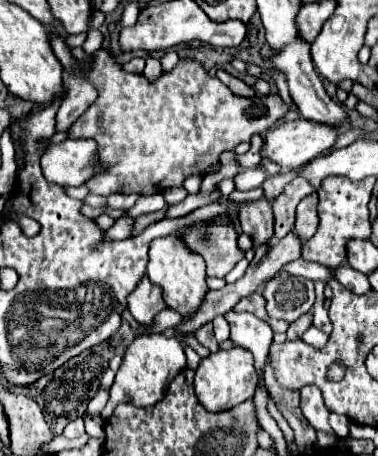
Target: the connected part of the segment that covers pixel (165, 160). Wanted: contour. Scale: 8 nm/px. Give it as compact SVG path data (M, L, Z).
M97 50L89 66L81 74L97 88L97 100L77 118L69 128L69 138L91 138L97 142L97 160L103 166L101 174L89 178L85 186L89 194L109 196L109 194L131 194L137 192L145 196L147 192L163 192L173 186L183 186L185 178L197 174L213 174L219 156L223 152L235 150L241 142L251 142L255 134L267 132L275 120L289 112L287 104L279 94L245 98L233 94L217 76L209 76L201 62L193 58L183 58L171 72L163 72L157 80L147 80L143 74L127 74L119 64L113 62L107 50Z

